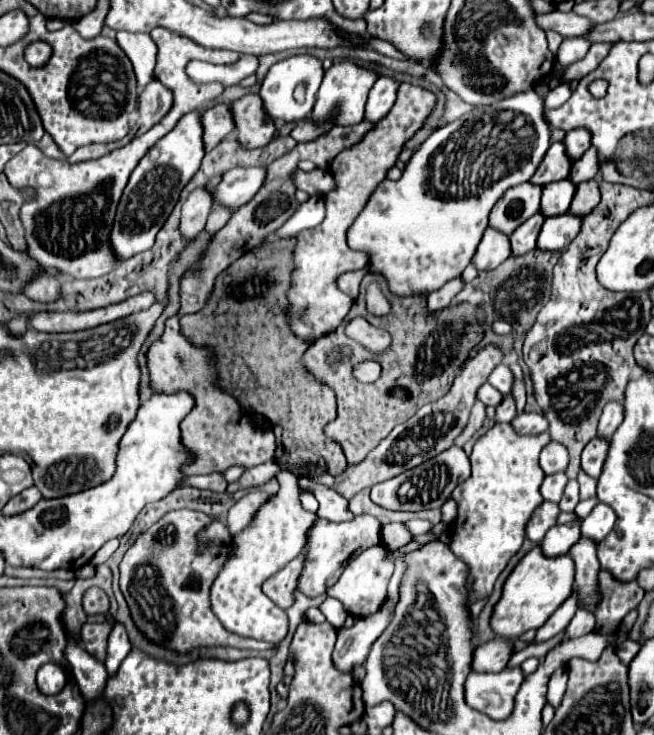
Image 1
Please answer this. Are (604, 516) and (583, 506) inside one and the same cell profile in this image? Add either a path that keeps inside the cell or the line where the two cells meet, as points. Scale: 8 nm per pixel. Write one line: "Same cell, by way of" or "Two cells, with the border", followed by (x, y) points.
Two cells, with the border (581, 520), (584, 520), (594, 510), (594, 507), (596, 507), (596, 505), (599, 502)

